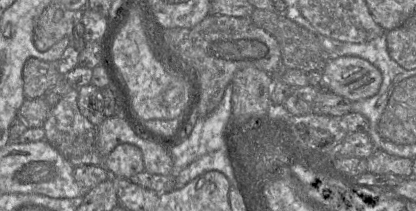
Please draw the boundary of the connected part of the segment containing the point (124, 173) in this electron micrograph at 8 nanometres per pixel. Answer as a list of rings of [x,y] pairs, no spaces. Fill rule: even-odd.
[[[130,143],[117,145],[104,158],[103,165],[113,178],[130,179],[133,175],[145,170],[140,148]]]

